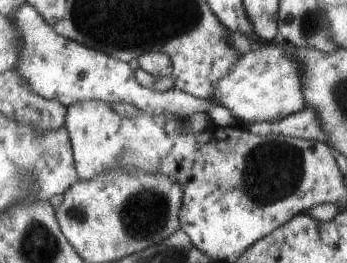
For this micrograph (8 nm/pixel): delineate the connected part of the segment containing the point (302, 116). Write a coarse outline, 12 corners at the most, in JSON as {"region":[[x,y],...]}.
{"region":[[306,108],[276,122],[252,123],[255,135],[327,138],[314,111]]}

